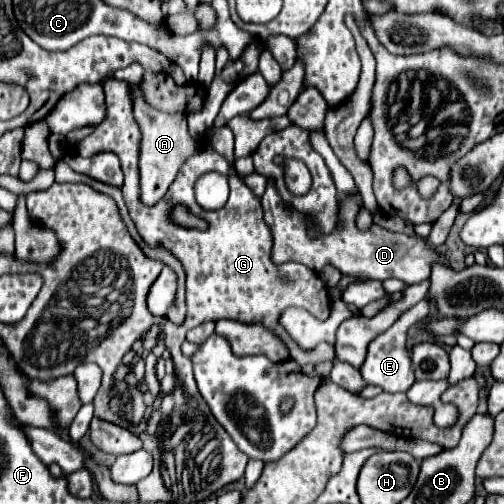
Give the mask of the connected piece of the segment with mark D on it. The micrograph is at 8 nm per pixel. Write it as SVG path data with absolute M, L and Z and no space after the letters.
M268 179L266 191L262 195L262 207L264 207L264 219L268 219L268 225L272 227L274 235L274 247L272 247L272 259L276 265L282 265L286 261L298 261L310 267L312 271L322 271L326 265L332 265L342 275L354 275L362 279L402 279L408 285L420 283L430 277L430 265L432 263L446 263L432 247L428 247L426 241L414 239L402 233L392 233L388 229L382 229L380 225L372 223L370 229L360 231L356 225L356 217L362 207L362 195L342 195L338 201L338 223L332 233L316 235L312 237L312 221L314 217L310 213L298 211L290 205L286 205L276 191L274 179Z

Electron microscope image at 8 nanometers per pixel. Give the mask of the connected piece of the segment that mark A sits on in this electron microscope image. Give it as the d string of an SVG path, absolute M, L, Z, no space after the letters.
M132 63L126 69L118 69L114 73L116 79L124 79L130 83L132 87L132 97L134 97L134 117L136 123L140 125L140 133L142 133L142 141L140 141L140 197L144 205L154 205L158 203L170 183L176 179L180 167L184 165L184 161L188 157L192 157L196 151L200 151L200 143L196 143L196 139L192 139L188 135L186 129L186 115L166 115L160 111L154 111L144 99L142 93L138 91L138 83L142 79L142 65L140 63Z

